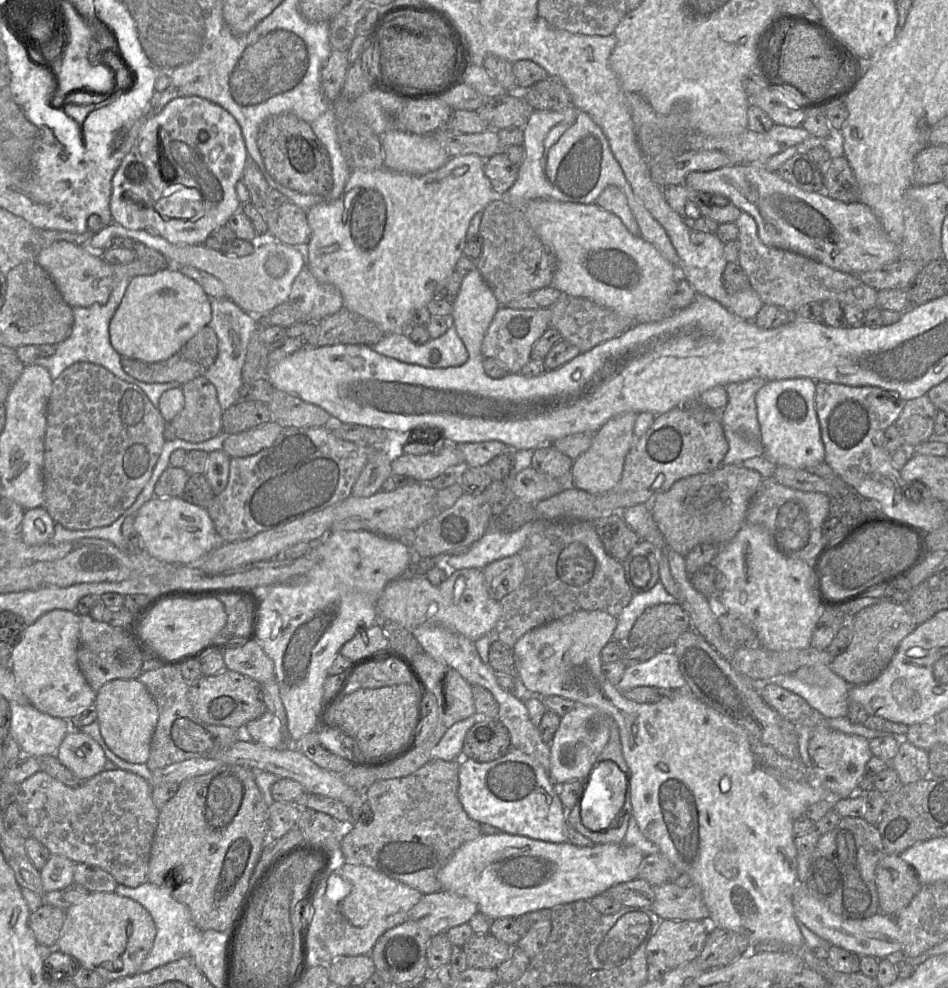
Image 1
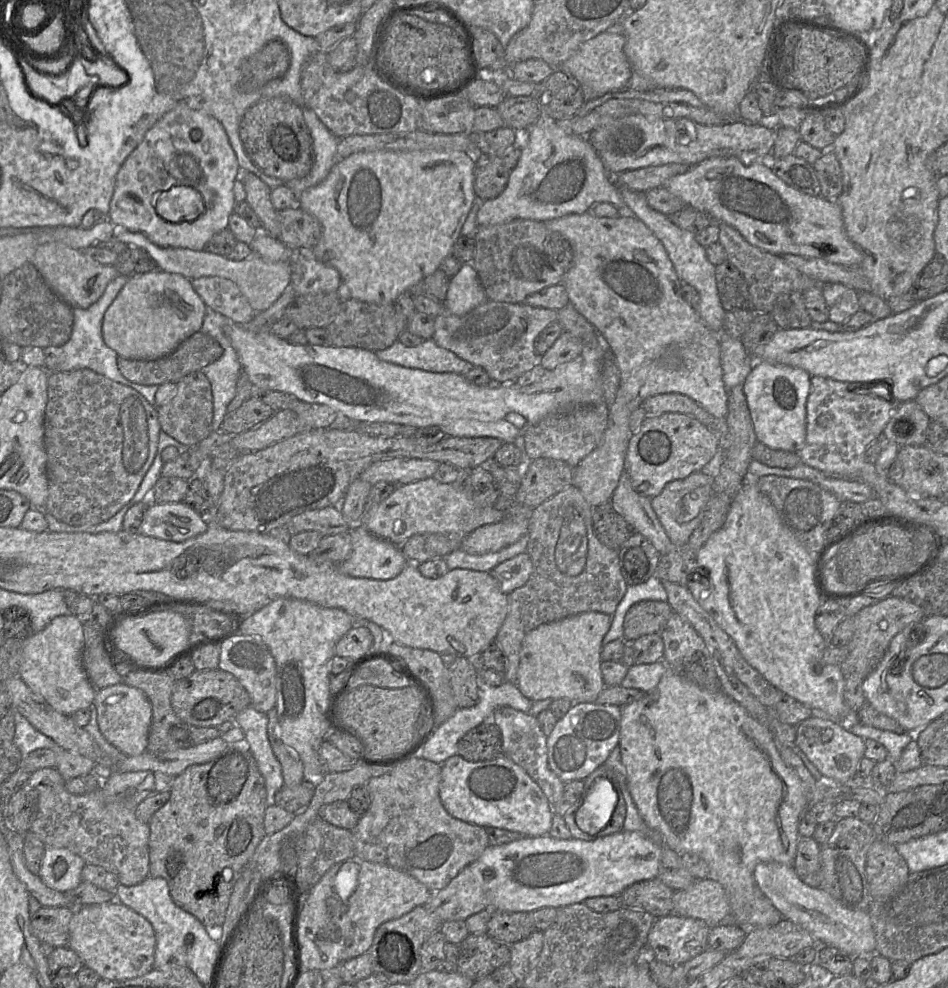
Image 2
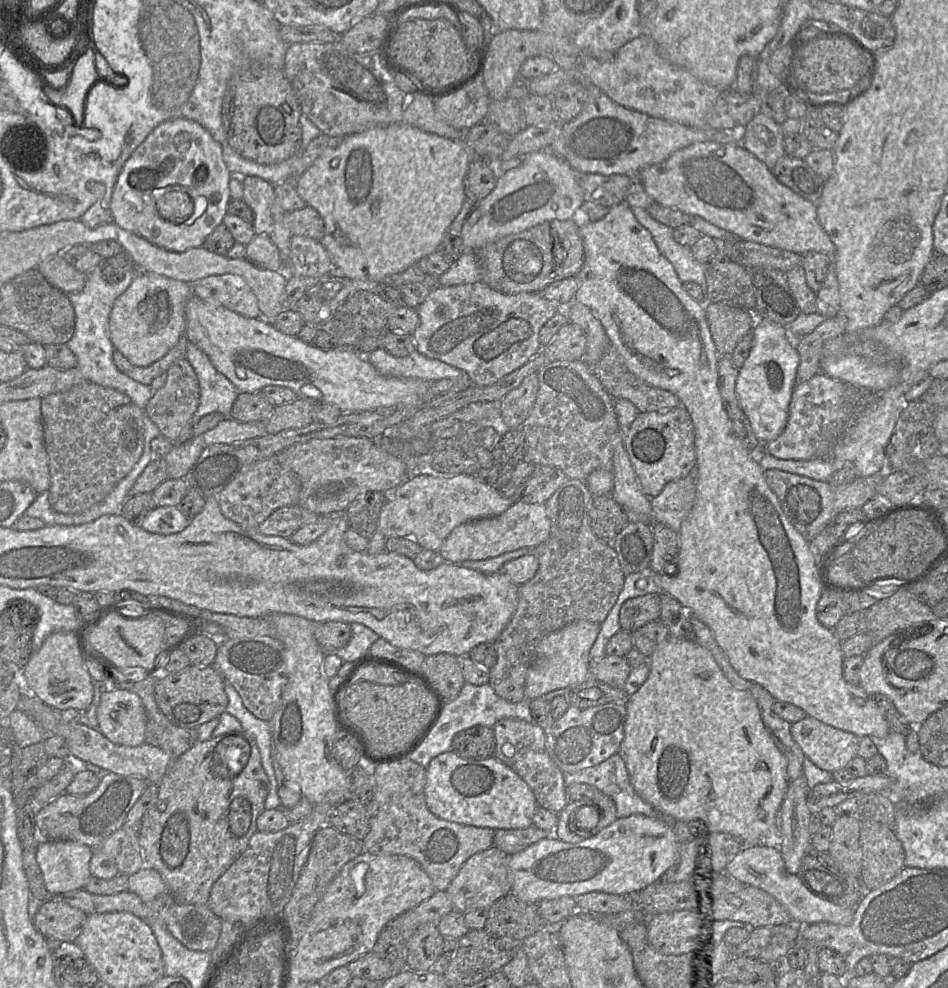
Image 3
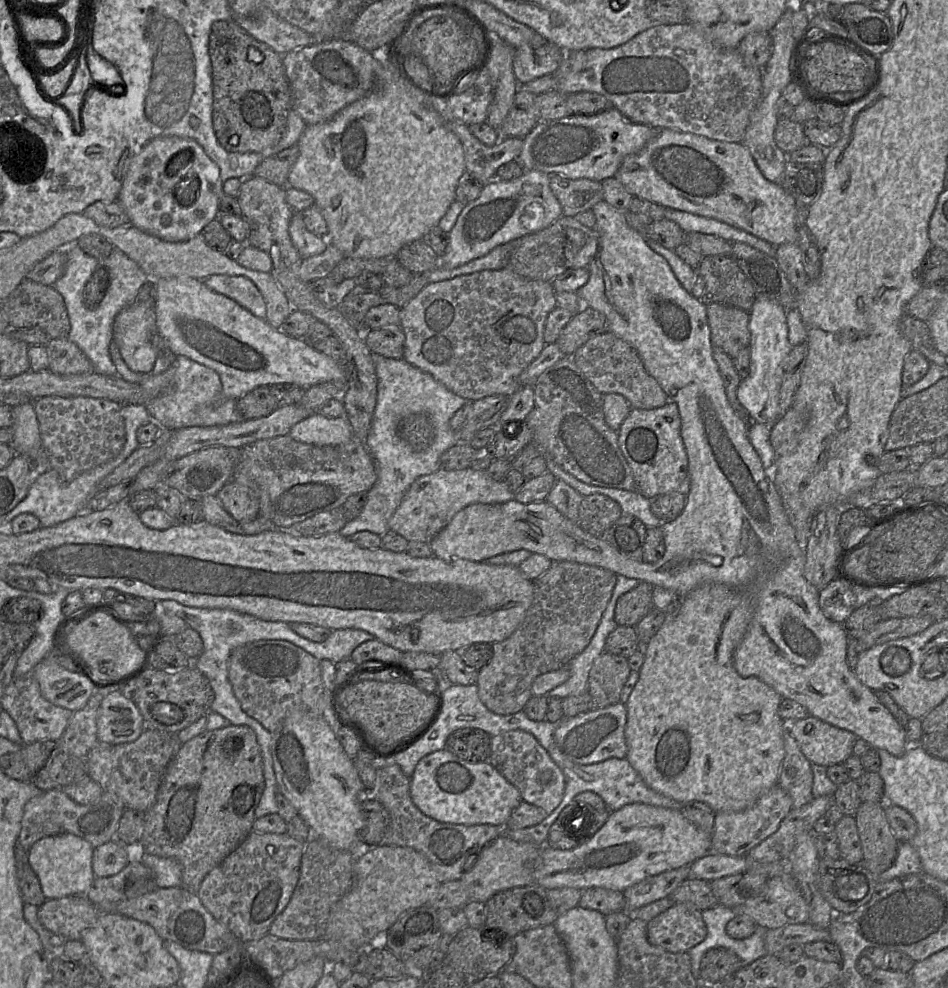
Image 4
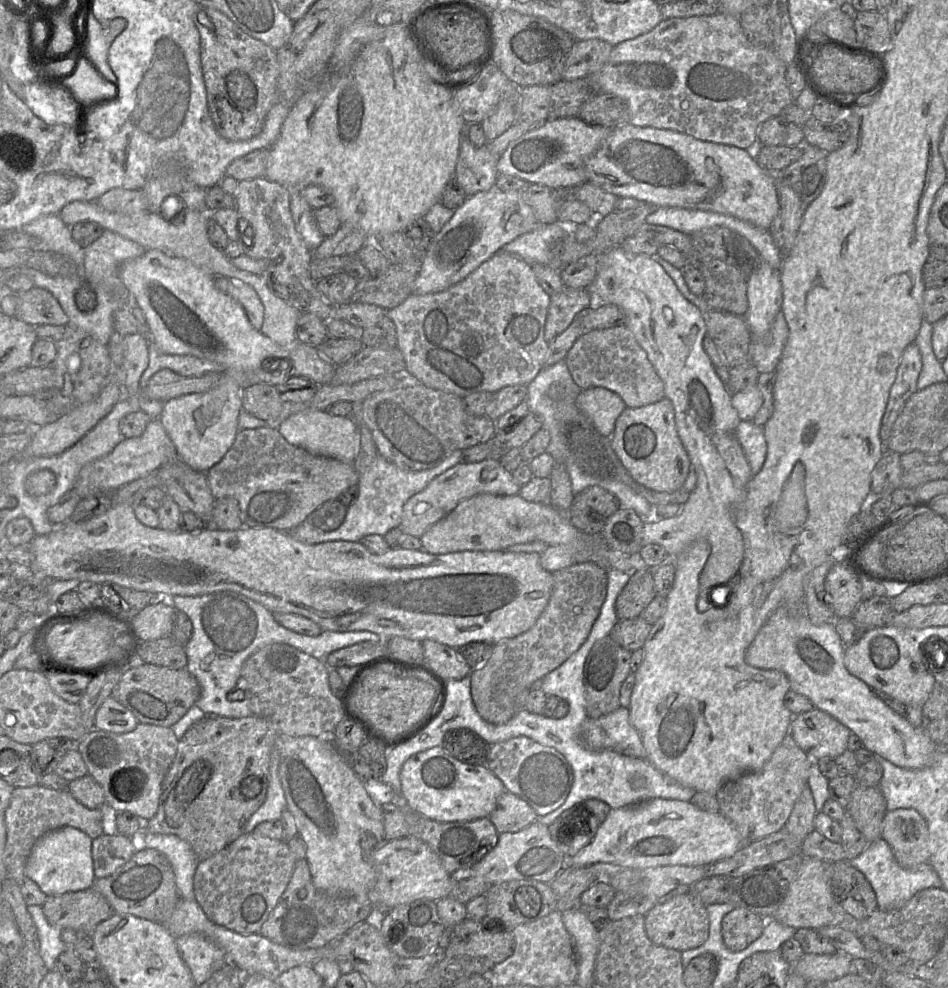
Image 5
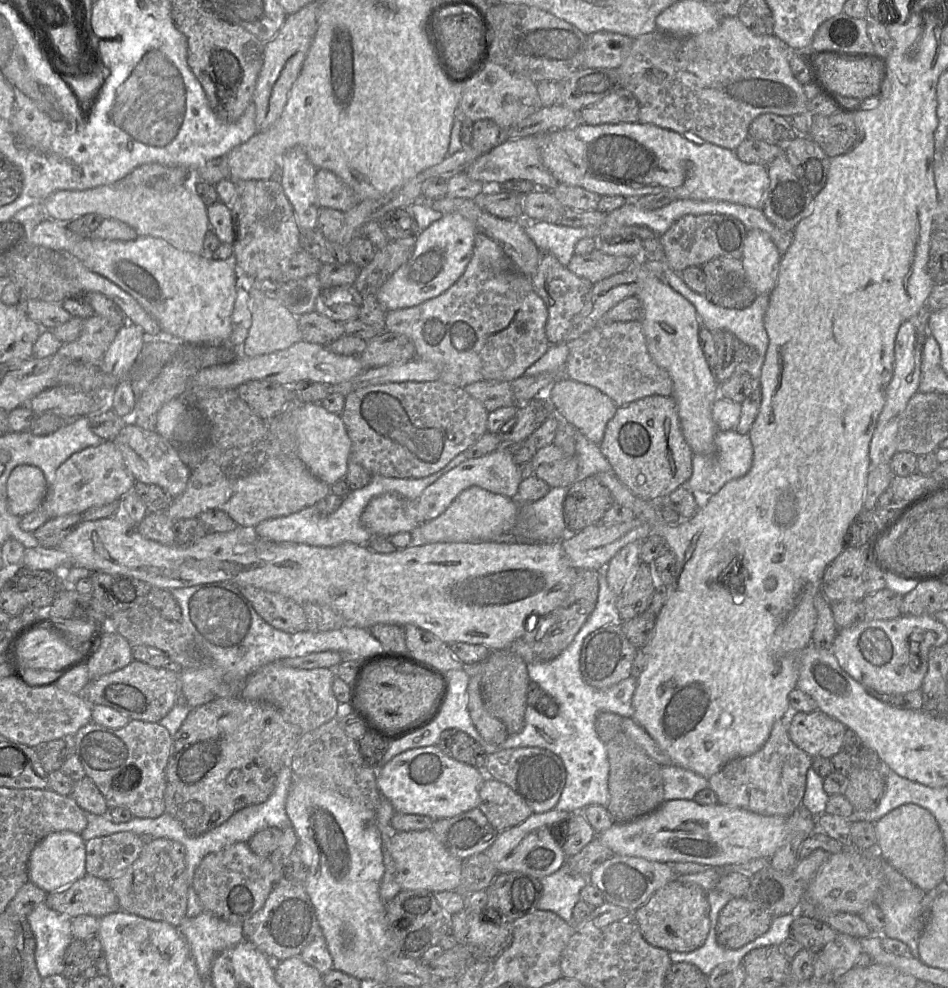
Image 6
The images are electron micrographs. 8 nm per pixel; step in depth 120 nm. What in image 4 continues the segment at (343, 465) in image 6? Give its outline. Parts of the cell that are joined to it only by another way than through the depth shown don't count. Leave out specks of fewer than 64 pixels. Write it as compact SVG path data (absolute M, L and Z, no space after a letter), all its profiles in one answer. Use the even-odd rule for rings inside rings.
M320 412L295 424L289 436L296 441L319 446L338 446L354 439L351 425L345 416L328 418Z

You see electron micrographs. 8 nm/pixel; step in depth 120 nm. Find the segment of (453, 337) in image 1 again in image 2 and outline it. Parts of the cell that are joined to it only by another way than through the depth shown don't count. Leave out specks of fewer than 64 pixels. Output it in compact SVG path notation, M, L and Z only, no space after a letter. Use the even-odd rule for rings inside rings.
M432 338L415 347L405 346L397 340L390 347L375 353L382 361L434 373L463 375L474 367L455 353L438 346Z

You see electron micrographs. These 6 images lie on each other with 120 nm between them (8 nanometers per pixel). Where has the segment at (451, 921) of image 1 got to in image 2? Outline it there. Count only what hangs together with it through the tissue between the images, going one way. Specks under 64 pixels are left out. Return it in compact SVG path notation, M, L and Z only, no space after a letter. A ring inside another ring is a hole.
M478 861L466 866L442 890L432 893L425 904L442 922L466 920L488 909L484 892L485 867Z

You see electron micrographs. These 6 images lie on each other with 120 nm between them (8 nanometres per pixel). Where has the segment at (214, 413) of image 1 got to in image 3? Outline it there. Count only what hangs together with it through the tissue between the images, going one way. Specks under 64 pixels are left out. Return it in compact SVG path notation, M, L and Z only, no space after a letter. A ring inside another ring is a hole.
M186 358L175 361L166 374L165 385L153 392L144 411L158 427L161 435L175 446L191 438L193 416L199 405L200 387L197 375Z

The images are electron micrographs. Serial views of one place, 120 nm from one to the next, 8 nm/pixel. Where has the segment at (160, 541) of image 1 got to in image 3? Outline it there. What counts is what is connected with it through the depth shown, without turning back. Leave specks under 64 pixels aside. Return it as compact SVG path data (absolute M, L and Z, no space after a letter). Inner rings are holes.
M156 506L141 521L140 527L151 533L169 535L183 531L190 520L178 506Z

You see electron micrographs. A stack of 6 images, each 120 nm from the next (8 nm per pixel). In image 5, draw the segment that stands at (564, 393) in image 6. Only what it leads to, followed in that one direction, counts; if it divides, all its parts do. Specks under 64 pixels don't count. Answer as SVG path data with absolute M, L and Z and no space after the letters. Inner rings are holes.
M601 387L581 390L576 405L596 430L607 438L612 437L617 419L627 408L616 393Z

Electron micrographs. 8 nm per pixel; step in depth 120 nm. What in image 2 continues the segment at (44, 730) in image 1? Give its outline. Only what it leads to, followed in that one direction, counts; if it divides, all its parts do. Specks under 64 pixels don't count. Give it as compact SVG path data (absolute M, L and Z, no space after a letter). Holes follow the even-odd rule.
M14 710L15 733L13 743L22 756L28 755L36 749L49 748L58 750L57 744L49 737L38 731L18 711Z

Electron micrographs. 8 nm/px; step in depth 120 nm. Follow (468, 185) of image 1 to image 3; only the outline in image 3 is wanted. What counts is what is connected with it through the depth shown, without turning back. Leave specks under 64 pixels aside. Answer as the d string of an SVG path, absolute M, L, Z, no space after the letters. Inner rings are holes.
M391 124L373 127L361 133L345 136L336 148L327 149L315 162L295 181L295 189L306 204L314 208L324 221L324 236L320 241L335 264L335 272L358 282L382 282L386 277L401 273L421 258L437 251L437 248L448 231L451 223L458 215L466 199L464 180L469 164L474 156L462 142L445 138L420 130L408 124Z

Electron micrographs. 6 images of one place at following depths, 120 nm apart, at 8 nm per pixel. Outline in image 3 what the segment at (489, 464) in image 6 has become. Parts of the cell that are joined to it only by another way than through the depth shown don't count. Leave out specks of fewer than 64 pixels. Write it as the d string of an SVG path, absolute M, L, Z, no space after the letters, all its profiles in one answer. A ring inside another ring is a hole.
M423 470L413 473L402 484L388 494L379 513L376 531L388 537L405 537L414 539L423 549L438 551L450 532L458 525L482 518L494 517L513 504L512 498L504 498L495 486L485 484L475 475L460 473L456 475L437 475Z

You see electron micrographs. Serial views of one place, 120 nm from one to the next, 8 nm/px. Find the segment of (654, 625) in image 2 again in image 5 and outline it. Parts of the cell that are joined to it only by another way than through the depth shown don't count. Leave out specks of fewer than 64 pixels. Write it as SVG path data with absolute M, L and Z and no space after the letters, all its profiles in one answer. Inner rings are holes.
M644 566L631 573L627 585L616 600L619 620L639 617L656 596L652 569Z

